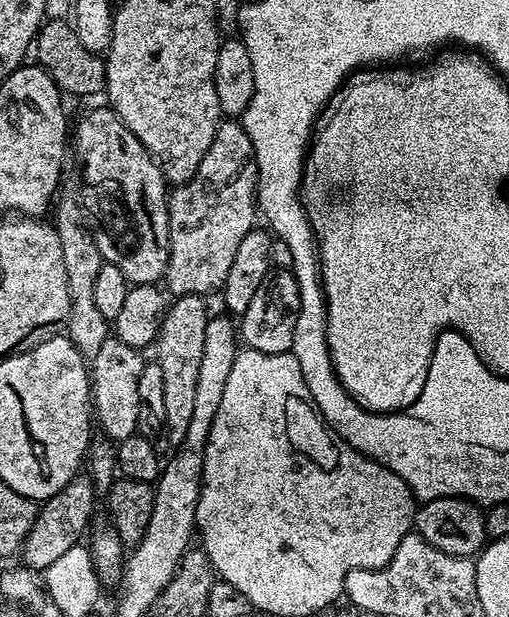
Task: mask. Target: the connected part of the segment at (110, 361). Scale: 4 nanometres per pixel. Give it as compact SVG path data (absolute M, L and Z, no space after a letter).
M111 336L104 344L100 344L100 352L96 352L89 363L92 410L96 415L97 425L99 422L107 436L114 438L115 443L123 442L138 429L140 372L143 365L143 351L124 344L116 336Z

